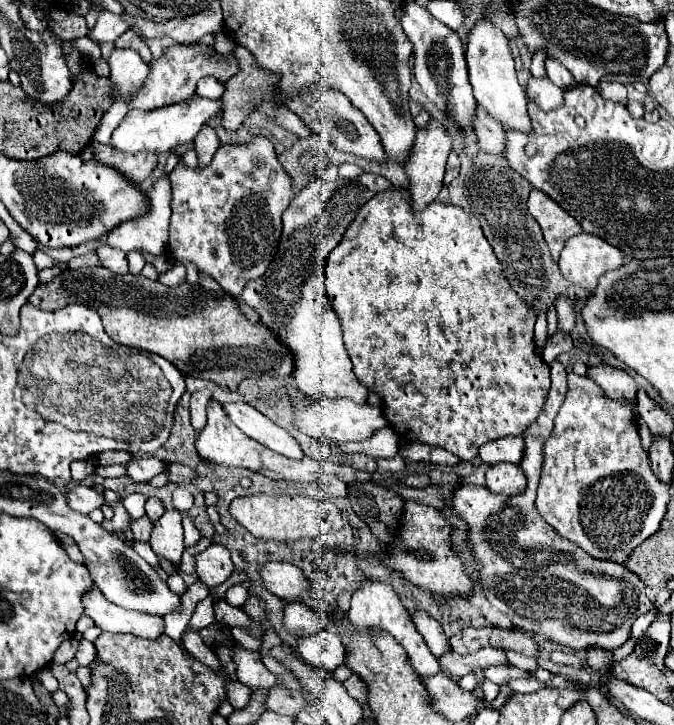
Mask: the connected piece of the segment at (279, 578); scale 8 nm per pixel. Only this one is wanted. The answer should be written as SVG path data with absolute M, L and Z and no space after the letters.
M269 561L265 563L265 567L259 571L261 575L261 583L263 587L281 597L281 599L291 599L291 597L299 597L305 589L311 589L311 583L303 577L303 573L291 565L291 563L277 563L277 561Z

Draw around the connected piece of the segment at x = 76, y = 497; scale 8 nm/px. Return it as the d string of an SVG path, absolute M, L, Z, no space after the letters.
M75 485L67 493L67 503L77 513L91 513L93 509L99 509L105 503L105 497L103 497L103 493L95 491L89 485Z

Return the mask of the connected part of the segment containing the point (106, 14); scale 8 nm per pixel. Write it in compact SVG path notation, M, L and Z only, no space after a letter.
M101 9L99 15L97 15L97 23L95 23L95 29L89 33L89 37L95 41L95 43L101 43L101 41L109 41L113 43L123 31L127 31L127 13L123 15L117 15L117 13L111 13L107 9Z

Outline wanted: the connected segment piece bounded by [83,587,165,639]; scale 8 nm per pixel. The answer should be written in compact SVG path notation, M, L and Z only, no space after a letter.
M95 587L87 597L83 597L83 605L85 613L95 621L95 625L107 633L129 633L141 639L159 639L165 631L165 621L161 617L121 609L107 601Z

